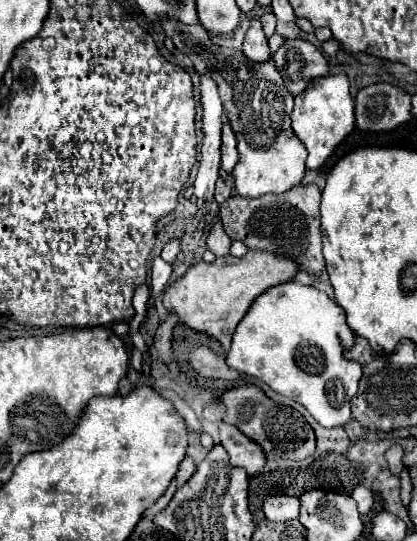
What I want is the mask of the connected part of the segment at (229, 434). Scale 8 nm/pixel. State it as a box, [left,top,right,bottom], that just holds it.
[219,424,267,476]

